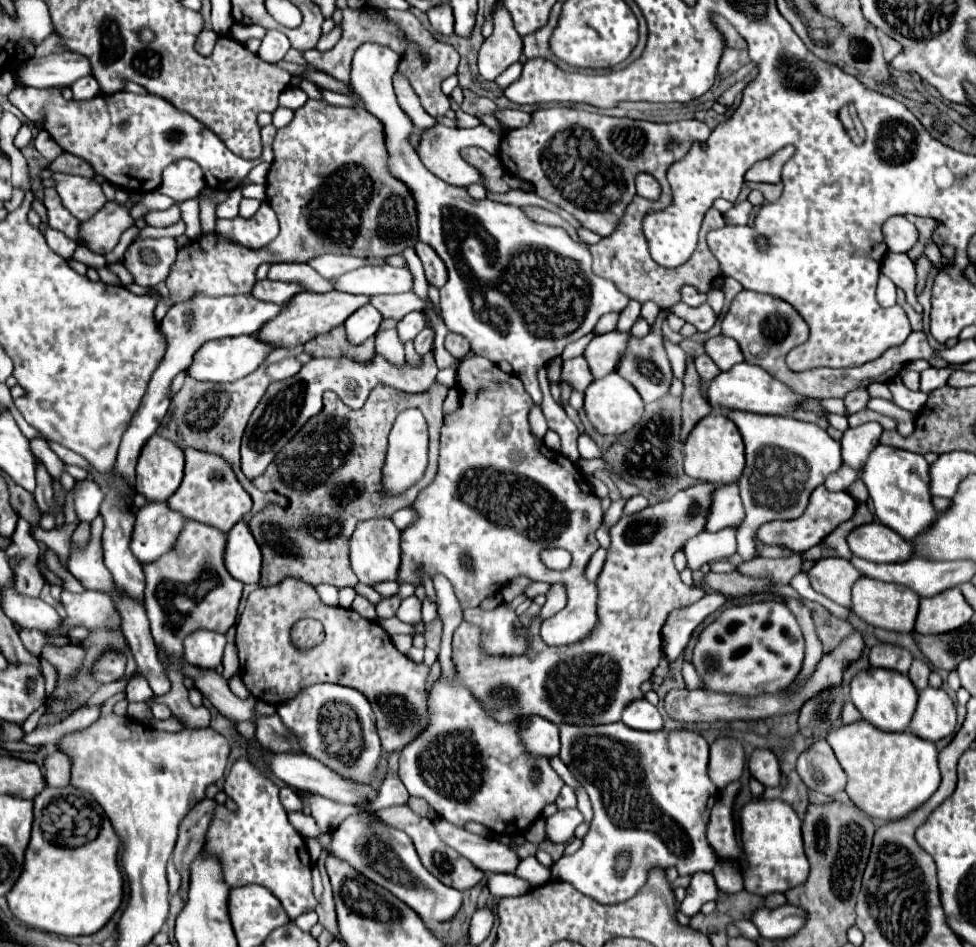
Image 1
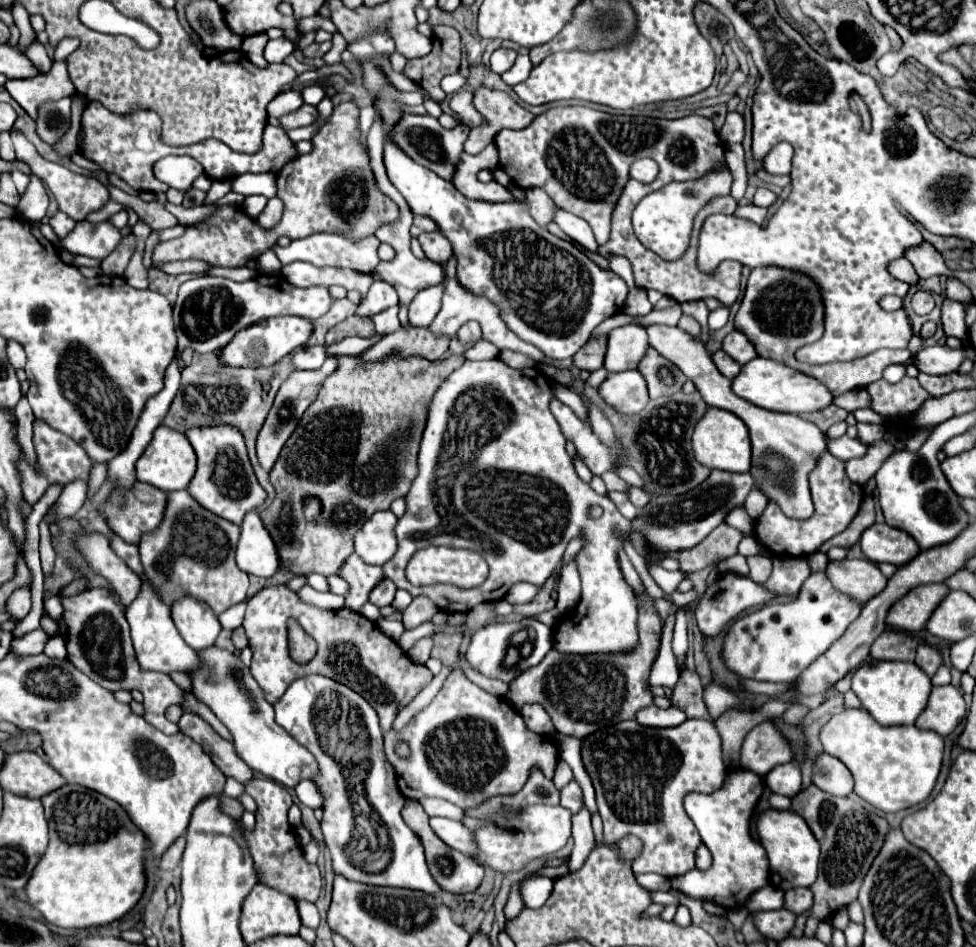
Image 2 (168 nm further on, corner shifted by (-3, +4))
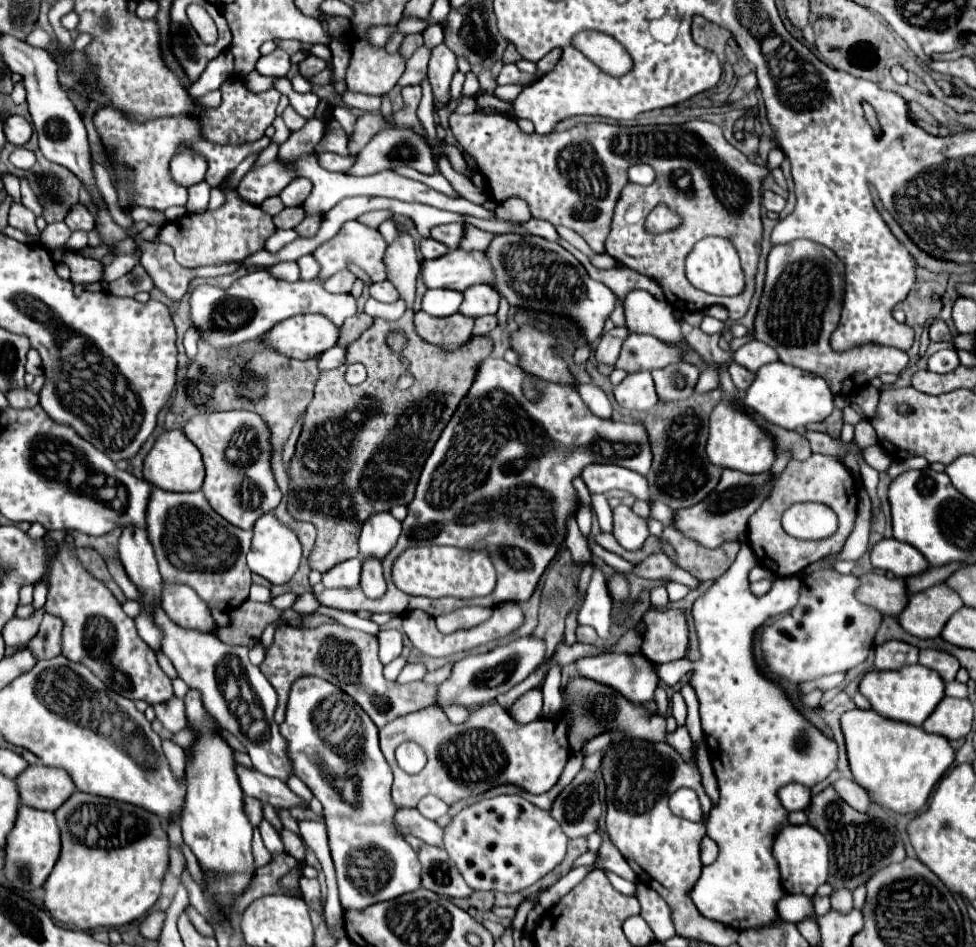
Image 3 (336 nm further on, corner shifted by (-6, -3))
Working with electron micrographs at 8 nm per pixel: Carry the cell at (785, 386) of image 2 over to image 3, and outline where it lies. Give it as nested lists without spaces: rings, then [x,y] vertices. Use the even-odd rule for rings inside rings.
[[[775,361],[775,363],[763,365],[757,371],[751,387],[745,391],[743,403],[755,409],[769,423],[775,423],[781,427],[781,425],[807,425],[807,423],[825,421],[835,409],[833,399],[835,397],[831,389],[827,387],[825,379],[821,379],[819,375]]]

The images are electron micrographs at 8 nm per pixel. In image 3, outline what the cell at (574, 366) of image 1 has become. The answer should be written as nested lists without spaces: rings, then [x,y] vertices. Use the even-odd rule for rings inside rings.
[[[613,327],[611,331],[603,333],[603,337],[599,339],[595,353],[593,353],[595,361],[599,365],[615,365],[619,351],[621,351],[621,345],[623,345],[627,335],[629,335],[629,331],[623,329],[623,327]]]

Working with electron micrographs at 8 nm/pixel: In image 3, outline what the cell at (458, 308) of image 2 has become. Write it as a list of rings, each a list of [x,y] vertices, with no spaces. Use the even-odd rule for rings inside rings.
[[[487,285],[467,287],[467,291],[463,291],[463,303],[459,305],[459,313],[471,319],[477,319],[483,315],[497,315],[499,299],[501,297]]]

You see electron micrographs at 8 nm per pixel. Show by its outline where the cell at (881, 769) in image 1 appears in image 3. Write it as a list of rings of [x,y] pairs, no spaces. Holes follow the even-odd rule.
[[[851,709],[841,717],[847,759],[853,779],[871,795],[875,805],[895,813],[917,813],[929,799],[935,783],[955,759],[949,741],[941,735],[925,733],[921,727],[899,723],[875,711]]]

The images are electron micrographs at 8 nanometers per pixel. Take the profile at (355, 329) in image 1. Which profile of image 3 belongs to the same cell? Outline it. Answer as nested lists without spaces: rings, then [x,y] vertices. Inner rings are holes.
[[[381,281],[381,283],[371,283],[369,287],[369,293],[373,299],[381,301],[381,303],[395,303],[399,299],[399,293],[397,289],[393,287],[393,283],[389,281]]]

